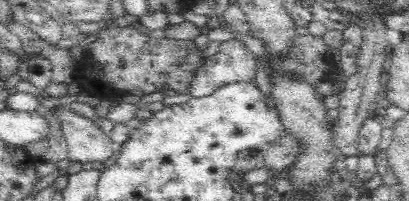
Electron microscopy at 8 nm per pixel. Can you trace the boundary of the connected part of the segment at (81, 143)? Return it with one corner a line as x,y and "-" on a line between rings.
62,105
58,107
62,109
58,117
60,117
60,121
62,121
62,131
64,131
64,138
67,143
68,159
74,160
74,162
80,162
80,164
84,164
85,162
106,163
108,158
112,158
112,156
116,154
112,147
113,142
104,134
104,131
98,125
77,114
67,112

